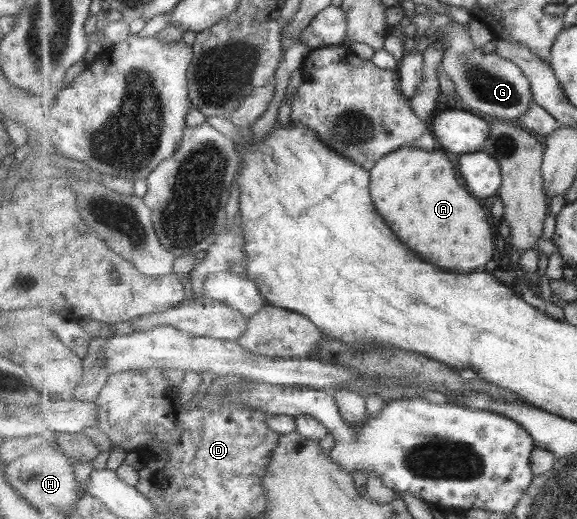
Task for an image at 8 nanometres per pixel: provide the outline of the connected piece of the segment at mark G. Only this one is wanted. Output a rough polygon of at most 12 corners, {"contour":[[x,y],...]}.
{"contour":[[470,21],[440,29],[458,101],[521,119],[535,101],[513,60],[477,48]]}

